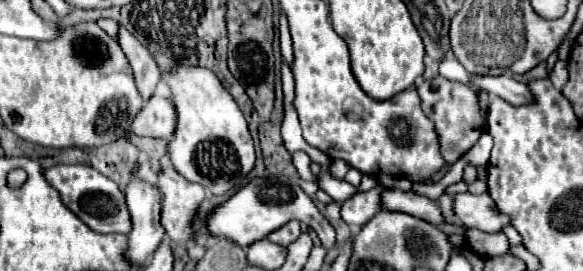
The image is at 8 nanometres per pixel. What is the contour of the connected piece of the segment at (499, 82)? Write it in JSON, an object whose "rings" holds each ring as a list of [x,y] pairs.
{"rings":[[[508,75],[500,77],[474,77],[474,85],[502,97],[512,105],[530,105],[534,103],[534,95],[526,83],[520,83]]]}

